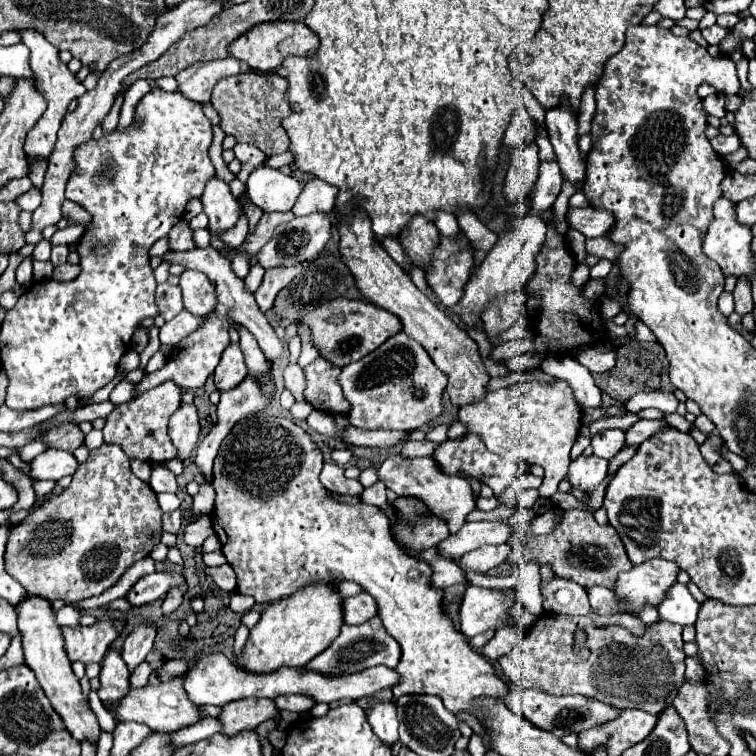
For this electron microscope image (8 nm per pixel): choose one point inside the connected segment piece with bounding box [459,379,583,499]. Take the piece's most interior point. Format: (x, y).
(537, 422)

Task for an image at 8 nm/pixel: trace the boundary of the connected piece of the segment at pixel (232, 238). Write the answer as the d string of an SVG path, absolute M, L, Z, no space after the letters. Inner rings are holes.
M241 217L241 219L237 221L235 229L231 229L231 233L227 233L227 239L223 239L223 241L227 241L227 245L231 245L231 247L239 247L239 245L245 241L247 233L249 233L247 219L245 219L245 217Z

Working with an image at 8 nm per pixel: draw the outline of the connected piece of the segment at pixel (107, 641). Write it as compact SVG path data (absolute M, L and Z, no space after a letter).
M101 617L91 627L79 627L79 629L63 627L63 637L69 659L87 665L87 663L101 663L105 651L119 637L119 633L115 631L111 617Z

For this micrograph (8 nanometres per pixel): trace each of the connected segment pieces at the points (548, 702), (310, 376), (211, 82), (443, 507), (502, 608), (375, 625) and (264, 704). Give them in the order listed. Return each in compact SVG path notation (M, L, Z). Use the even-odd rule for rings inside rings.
M509 687L509 693L505 697L505 703L511 711L527 717L535 727L545 729L553 733L555 737L563 737L567 733L579 733L583 729L589 729L593 725L601 725L609 719L615 719L619 715L619 709L603 705L601 701L591 701L583 695L567 695L567 697L551 697L549 693L543 693L539 689L515 689Z
M319 357L311 365L307 365L303 371L307 379L307 387L303 393L305 401L321 403L323 411L331 415L349 415L351 403L345 399L345 393L337 379L341 373L339 367Z
M225 57L225 59L195 63L183 73L177 73L175 79L179 81L179 91L187 99L205 103L209 101L211 91L219 79L237 73L241 73L241 63L235 57Z
M401 453L385 459L385 463L379 467L379 479L397 495L411 495L419 497L421 501L427 501L431 505L433 513L439 513L443 519L449 521L449 531L457 533L461 525L465 523L465 517L475 509L475 499L471 485L467 479L445 473L433 457L403 457Z
M467 587L459 607L461 633L473 637L487 629L499 629L503 623L511 621L509 607L513 605L515 601L507 599L499 589Z
M373 617L363 625L343 625L341 635L321 655L317 655L307 667L327 675L341 675L341 673L355 673L375 665L385 665L389 669L395 669L399 659L401 659L399 643L383 629L381 619Z
M239 699L221 707L221 733L227 737L237 735L245 729L255 729L259 723L277 717L279 711L271 705L271 699Z

